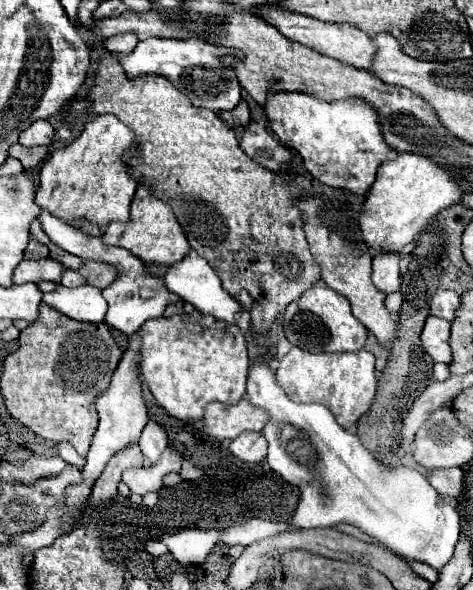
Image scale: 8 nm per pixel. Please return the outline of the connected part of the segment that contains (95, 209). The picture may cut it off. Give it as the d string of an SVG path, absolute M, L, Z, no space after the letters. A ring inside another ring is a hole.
M98 115L88 121L76 141L54 151L42 165L36 205L74 227L80 227L82 221L100 227L112 221L126 223L130 219L130 201L136 191L136 181L128 177L124 165L124 155L136 151L132 143L134 133L114 115Z

